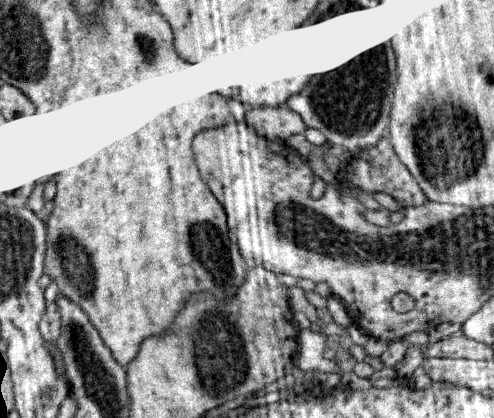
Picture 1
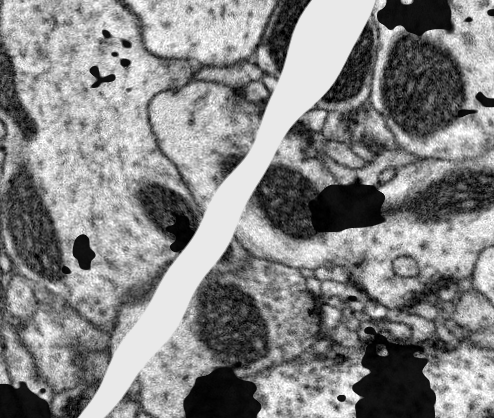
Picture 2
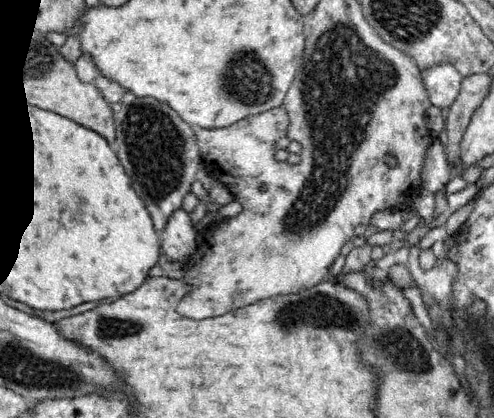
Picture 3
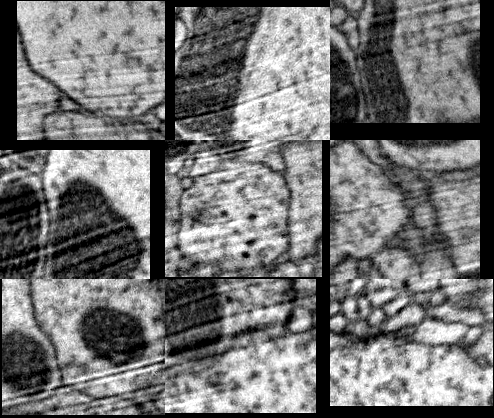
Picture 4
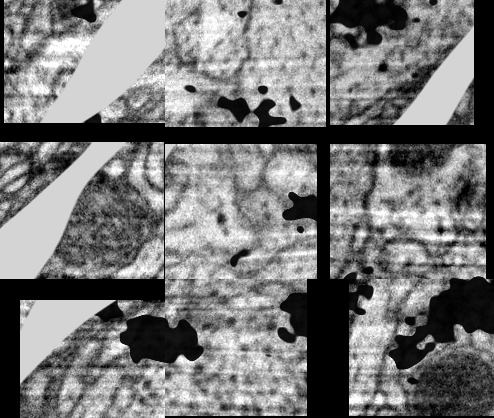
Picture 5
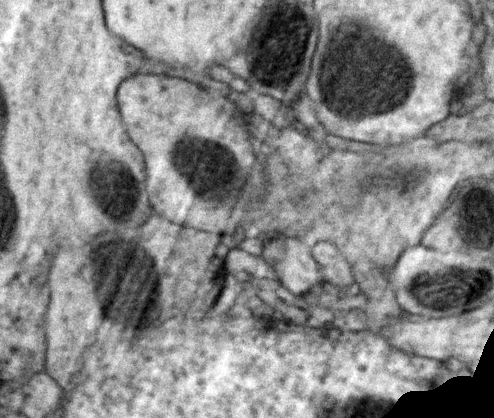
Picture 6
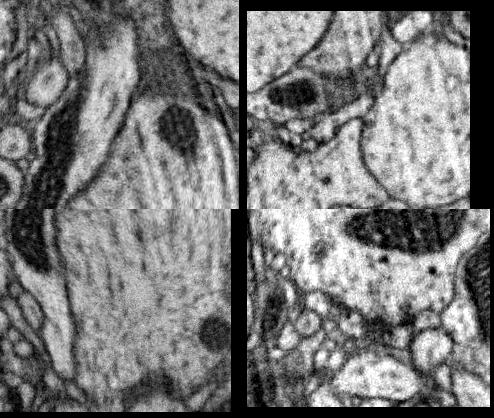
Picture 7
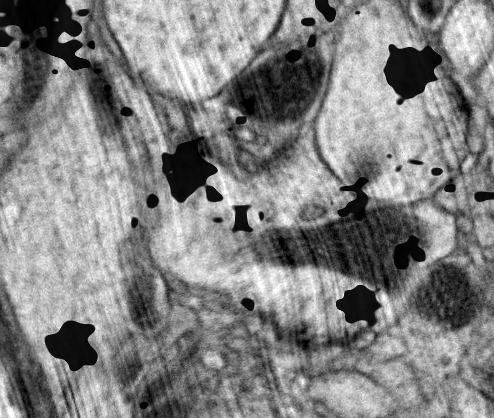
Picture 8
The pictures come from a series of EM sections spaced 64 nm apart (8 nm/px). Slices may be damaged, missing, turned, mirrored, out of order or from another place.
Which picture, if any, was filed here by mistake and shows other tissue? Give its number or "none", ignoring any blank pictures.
5

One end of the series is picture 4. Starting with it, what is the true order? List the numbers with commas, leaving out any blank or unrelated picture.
4, 6, 2, 1, 3, 8, 7

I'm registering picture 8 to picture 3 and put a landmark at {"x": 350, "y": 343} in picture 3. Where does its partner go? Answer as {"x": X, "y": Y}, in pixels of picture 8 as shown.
{"x": 119, "y": 313}

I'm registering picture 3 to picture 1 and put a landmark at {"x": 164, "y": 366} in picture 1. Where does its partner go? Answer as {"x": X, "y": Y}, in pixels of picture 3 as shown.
{"x": 390, "y": 404}

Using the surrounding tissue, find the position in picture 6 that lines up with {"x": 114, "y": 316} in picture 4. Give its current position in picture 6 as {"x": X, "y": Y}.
{"x": 202, "y": 142}

